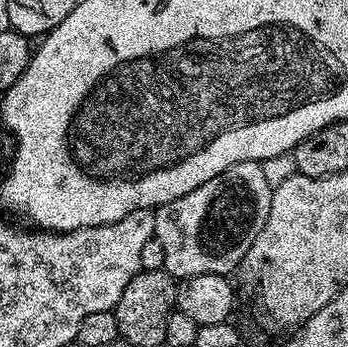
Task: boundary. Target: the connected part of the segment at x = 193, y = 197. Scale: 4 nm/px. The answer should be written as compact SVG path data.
M251 161L231 165L231 169L219 173L219 177L203 181L199 189L191 189L191 193L183 193L183 197L175 197L175 201L156 208L153 234L159 245L163 245L164 270L168 271L174 280L195 277L199 273L229 275L241 266L242 257L247 253L247 249L251 249L251 241L259 237L267 221L267 213L271 213L273 187L261 167L264 166L260 162Z

